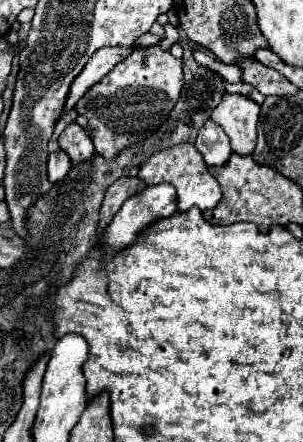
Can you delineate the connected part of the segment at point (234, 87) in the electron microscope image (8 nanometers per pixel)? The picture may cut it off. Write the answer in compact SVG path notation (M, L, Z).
M225 81L225 91L227 93L239 93L239 95L243 95L243 97L249 97L251 101L255 101L255 103L263 103L265 101L265 97L253 87L253 85L247 85L247 83L243 83L243 81L239 81L239 83L227 83Z

